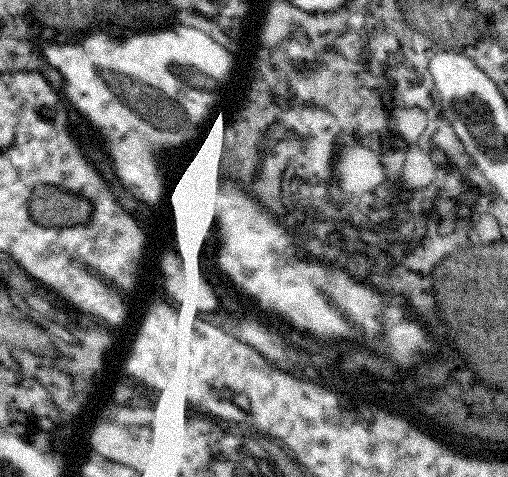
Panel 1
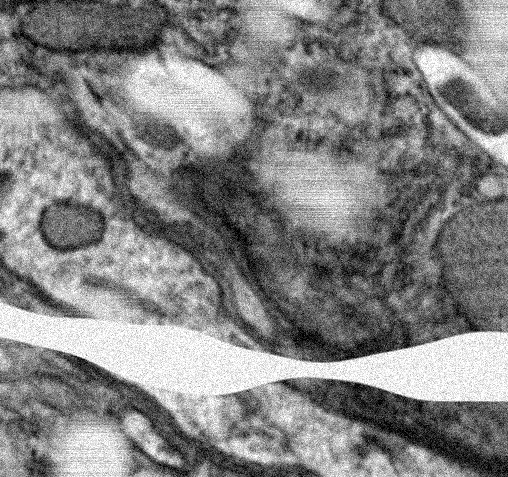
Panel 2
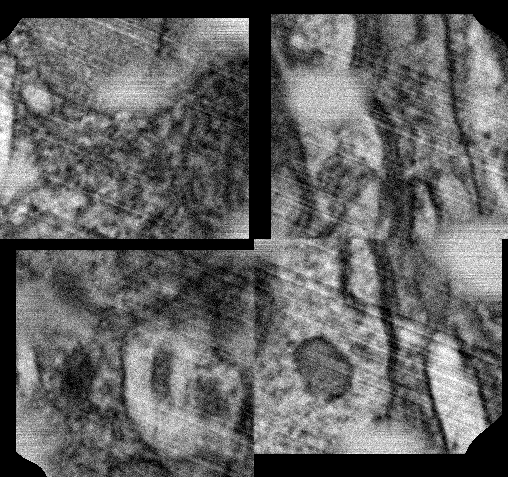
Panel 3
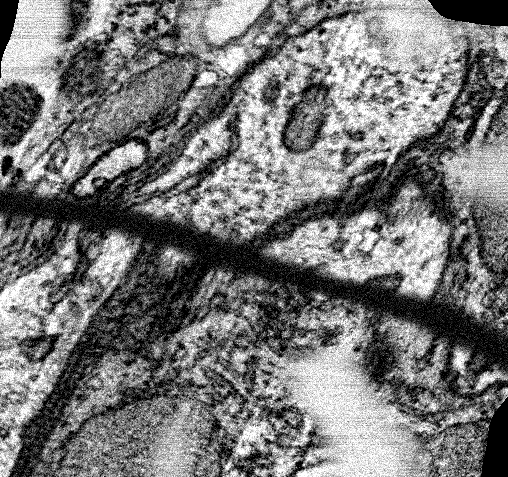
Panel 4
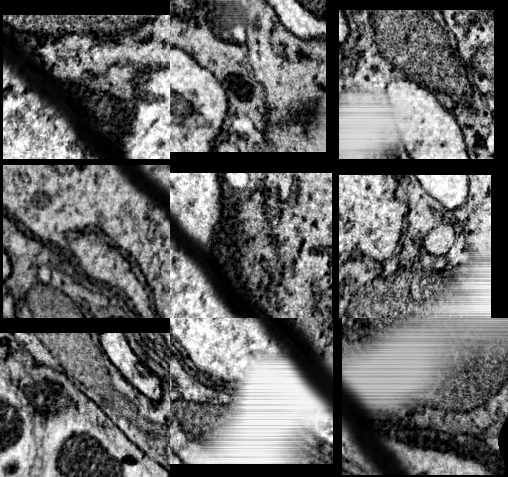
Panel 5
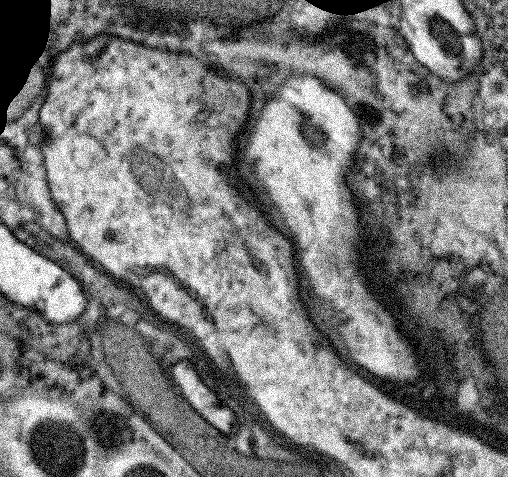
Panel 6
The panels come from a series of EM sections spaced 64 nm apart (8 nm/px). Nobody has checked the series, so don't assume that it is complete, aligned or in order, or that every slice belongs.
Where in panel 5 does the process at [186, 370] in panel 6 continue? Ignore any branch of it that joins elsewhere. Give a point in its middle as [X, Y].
[114, 343]

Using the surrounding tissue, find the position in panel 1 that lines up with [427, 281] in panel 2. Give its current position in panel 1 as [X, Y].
[415, 310]

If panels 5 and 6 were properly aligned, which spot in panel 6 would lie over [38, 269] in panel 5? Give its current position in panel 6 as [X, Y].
[109, 305]

